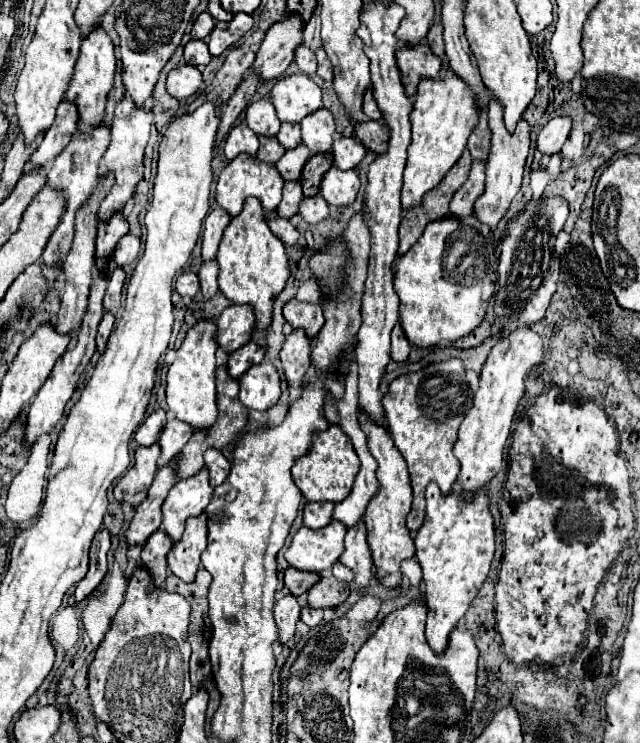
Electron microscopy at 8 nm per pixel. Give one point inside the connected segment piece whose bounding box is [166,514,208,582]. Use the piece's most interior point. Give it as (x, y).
(184, 559)

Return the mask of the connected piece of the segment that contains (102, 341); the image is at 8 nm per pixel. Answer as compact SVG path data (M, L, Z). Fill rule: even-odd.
M106 312L104 318L102 318L102 322L100 322L98 338L96 338L96 342L98 342L98 352L100 352L100 354L102 354L104 348L106 348L106 342L108 342L108 338L110 338L110 334L112 334L112 328L114 328L114 316Z

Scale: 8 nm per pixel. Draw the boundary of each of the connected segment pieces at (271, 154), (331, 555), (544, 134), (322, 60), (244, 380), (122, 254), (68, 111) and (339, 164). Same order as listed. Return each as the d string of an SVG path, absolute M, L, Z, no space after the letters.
M260 136L260 148L256 152L258 160L276 162L276 160L280 160L280 156L284 156L284 152L286 152L286 148L280 146L276 136Z
M332 520L328 526L320 530L312 530L302 526L294 538L290 548L286 550L286 560L290 566L308 572L326 572L344 552L344 532L346 526L338 520Z
M566 116L552 118L538 134L538 150L542 154L556 154L562 150L564 142L568 140L568 134L572 130L572 120Z
M320 48L320 50L316 50L316 56L318 56L318 76L326 82L332 82L334 72L332 72L332 64L330 64L326 52Z
M260 362L240 376L240 402L250 410L268 410L280 398L280 376L270 362Z
M126 234L114 248L114 254L112 254L112 260L116 266L120 268L126 268L128 264L132 264L140 254L140 238L132 236L132 234Z
M62 100L58 112L56 112L56 120L52 124L52 128L44 134L42 144L38 146L38 150L34 152L34 156L28 160L26 170L30 168L46 168L60 152L64 146L68 146L70 138L76 132L76 104Z
M338 136L332 144L332 156L334 156L334 166L340 170L350 170L360 164L364 158L366 148L356 140L354 136Z

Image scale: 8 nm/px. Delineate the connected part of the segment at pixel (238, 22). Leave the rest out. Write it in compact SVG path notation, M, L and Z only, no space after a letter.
M234 14L230 22L216 22L212 34L208 36L208 46L212 56L220 56L226 48L236 44L248 30L252 28L252 16L250 14Z

